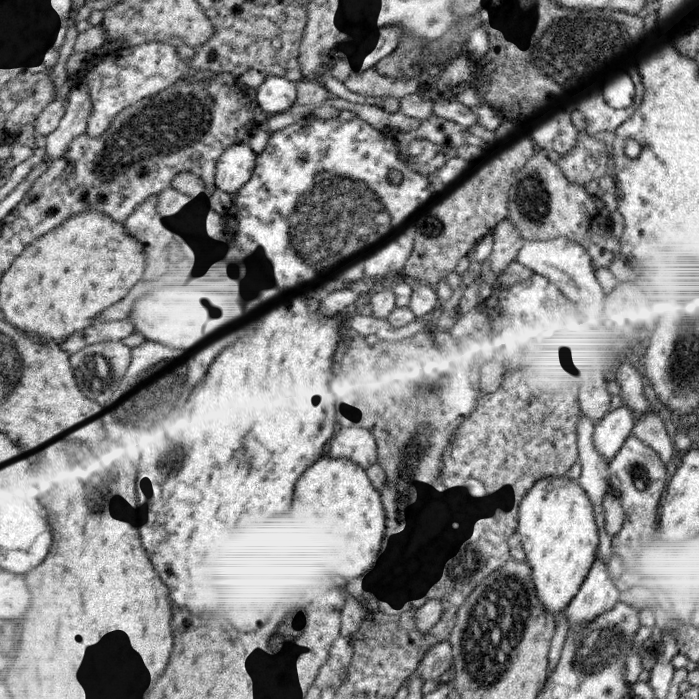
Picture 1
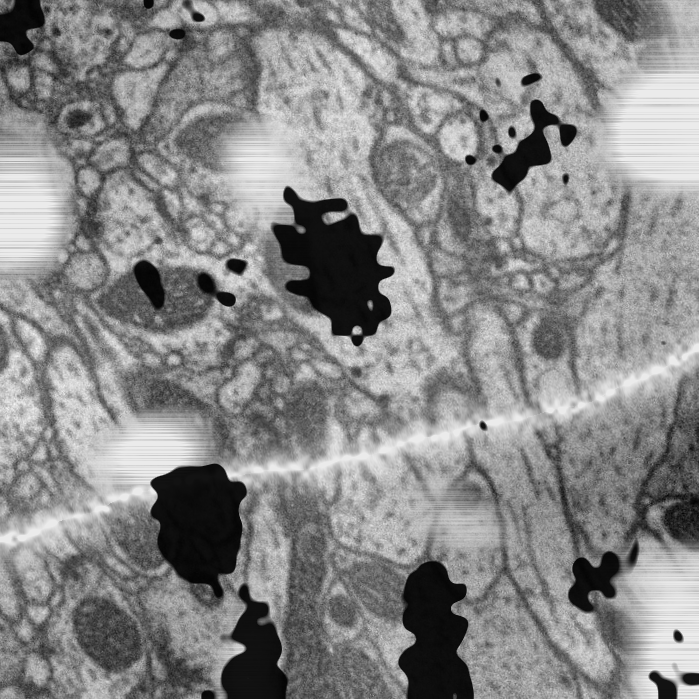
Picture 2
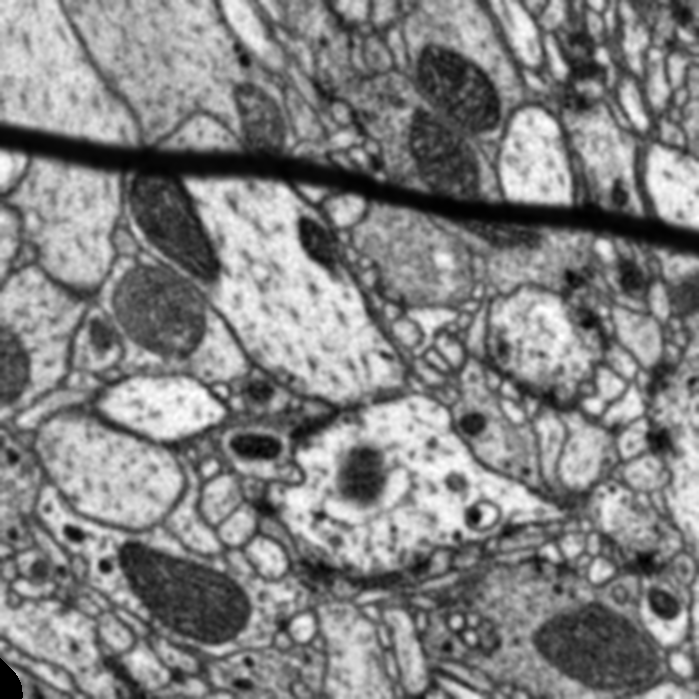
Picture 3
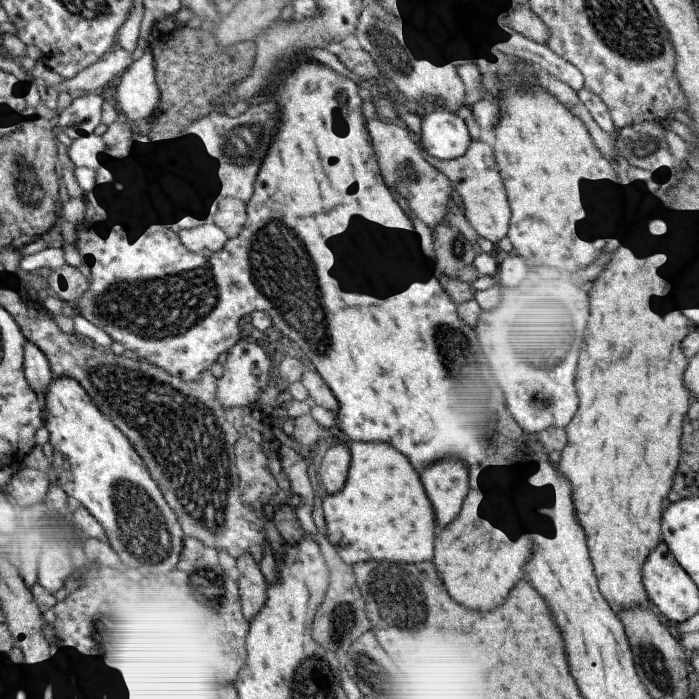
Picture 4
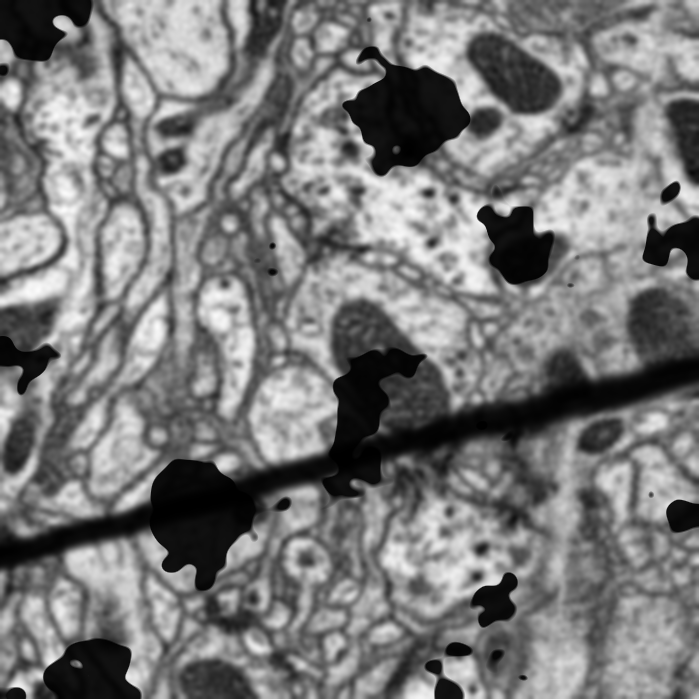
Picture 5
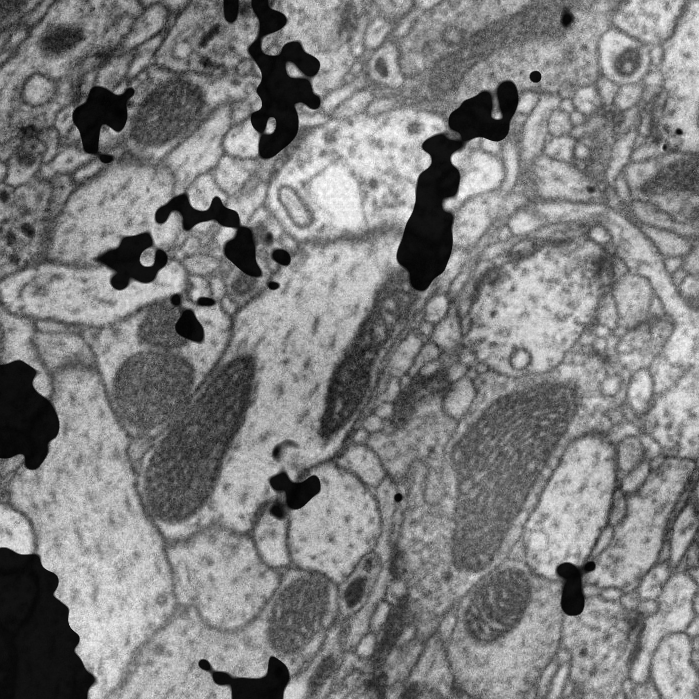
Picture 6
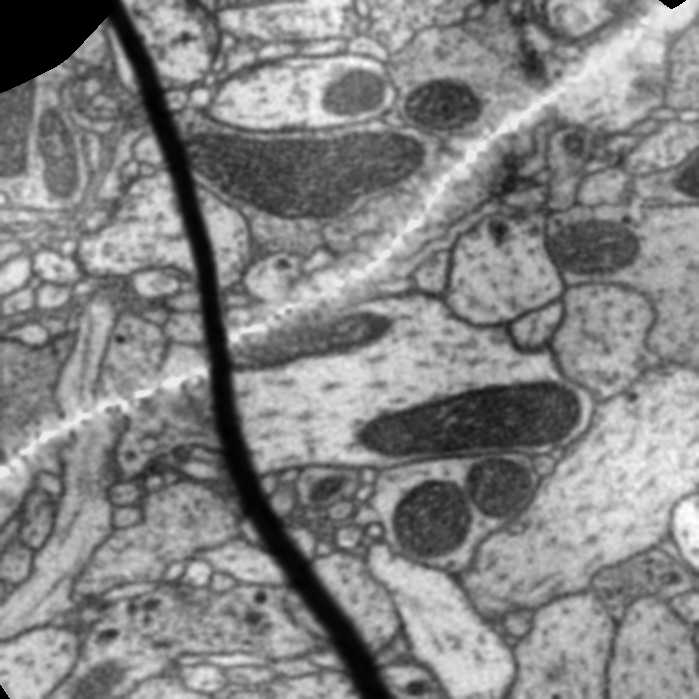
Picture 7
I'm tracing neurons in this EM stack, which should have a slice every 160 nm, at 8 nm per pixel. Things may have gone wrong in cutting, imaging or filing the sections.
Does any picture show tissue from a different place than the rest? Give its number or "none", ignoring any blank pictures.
5

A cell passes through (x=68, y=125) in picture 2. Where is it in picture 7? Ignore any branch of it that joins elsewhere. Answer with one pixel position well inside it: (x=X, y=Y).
(x=14, y=274)

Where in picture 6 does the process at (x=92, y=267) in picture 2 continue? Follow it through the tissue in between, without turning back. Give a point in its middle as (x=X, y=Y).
(x=632, y=294)

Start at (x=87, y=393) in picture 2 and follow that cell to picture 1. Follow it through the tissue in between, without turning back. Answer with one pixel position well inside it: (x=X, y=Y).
(x=557, y=527)

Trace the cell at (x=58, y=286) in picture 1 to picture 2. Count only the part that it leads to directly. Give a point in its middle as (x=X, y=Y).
(x=554, y=145)

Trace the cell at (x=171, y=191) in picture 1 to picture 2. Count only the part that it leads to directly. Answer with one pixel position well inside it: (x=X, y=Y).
(x=497, y=207)

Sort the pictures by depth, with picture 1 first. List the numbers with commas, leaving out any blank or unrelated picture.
1, 3, 6, 7, 4, 2

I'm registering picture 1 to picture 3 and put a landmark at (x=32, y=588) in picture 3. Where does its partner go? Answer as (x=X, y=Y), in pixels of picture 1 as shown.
(x=0, y=154)

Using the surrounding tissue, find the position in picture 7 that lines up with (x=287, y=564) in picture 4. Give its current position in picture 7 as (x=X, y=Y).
(x=487, y=175)

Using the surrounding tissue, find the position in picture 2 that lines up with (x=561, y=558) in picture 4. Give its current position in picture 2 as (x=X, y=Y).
(x=550, y=561)

